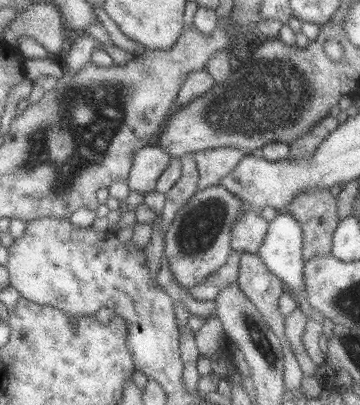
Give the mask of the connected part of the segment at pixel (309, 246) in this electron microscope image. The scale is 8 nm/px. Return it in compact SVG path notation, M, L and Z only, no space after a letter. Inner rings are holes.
M329 188L299 194L285 208L302 225L304 231L304 260L330 255L335 230L342 220L338 210L338 196Z

